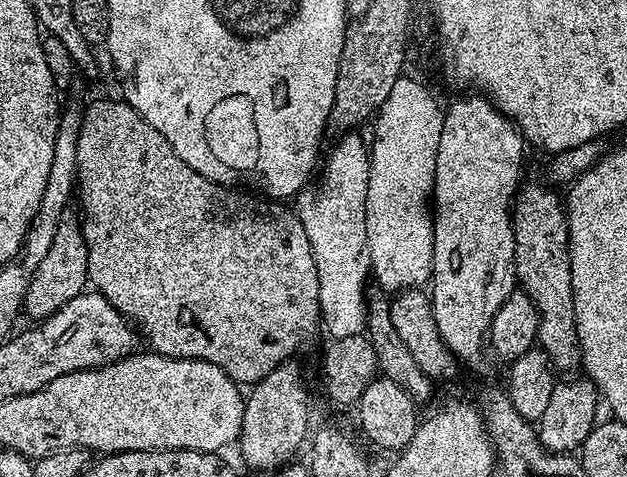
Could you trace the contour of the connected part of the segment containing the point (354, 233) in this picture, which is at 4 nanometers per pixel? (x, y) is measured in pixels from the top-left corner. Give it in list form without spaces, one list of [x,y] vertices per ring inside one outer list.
[[[349,131],[343,136],[340,136],[335,147],[332,149],[323,171],[323,177],[319,183],[319,187],[315,195],[309,198],[299,210],[299,218],[302,226],[305,227],[306,234],[309,238],[310,247],[313,248],[314,262],[317,263],[317,275],[318,275],[318,303],[320,312],[320,322],[325,333],[329,333],[329,337],[333,339],[348,338],[349,335],[355,335],[363,333],[366,328],[366,298],[365,288],[369,281],[371,273],[371,256],[368,251],[368,229],[365,227],[365,196],[368,194],[369,185],[369,167],[371,166],[370,150],[368,149],[366,140],[364,141],[359,137],[359,133],[355,131]]]

